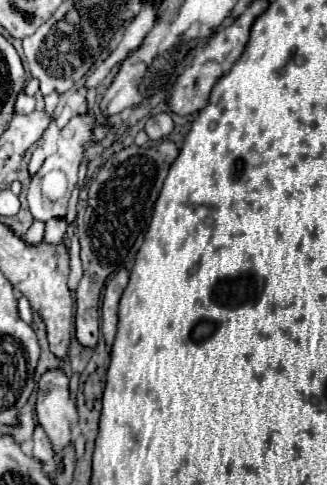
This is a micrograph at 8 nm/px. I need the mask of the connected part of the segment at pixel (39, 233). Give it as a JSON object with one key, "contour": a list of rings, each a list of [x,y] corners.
{"contour":[[[34,221],[32,227],[28,229],[28,233],[24,235],[24,241],[34,245],[36,241],[42,241],[42,237],[44,237],[44,223],[42,221]]]}

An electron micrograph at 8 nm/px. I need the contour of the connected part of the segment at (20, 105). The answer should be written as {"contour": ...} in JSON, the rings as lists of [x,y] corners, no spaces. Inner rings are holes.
{"contour":[[[18,95],[18,101],[16,101],[16,111],[20,111],[20,113],[32,113],[34,111],[34,105],[36,105],[36,101],[34,101],[34,97],[30,97],[30,95]]]}

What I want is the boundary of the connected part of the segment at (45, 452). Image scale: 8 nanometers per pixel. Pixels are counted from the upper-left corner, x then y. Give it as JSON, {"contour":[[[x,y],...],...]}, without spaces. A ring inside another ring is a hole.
{"contour":[[[36,425],[36,431],[34,431],[34,457],[36,457],[40,463],[48,463],[48,461],[54,459],[50,439],[46,437],[46,433],[42,431],[40,425]]]}

